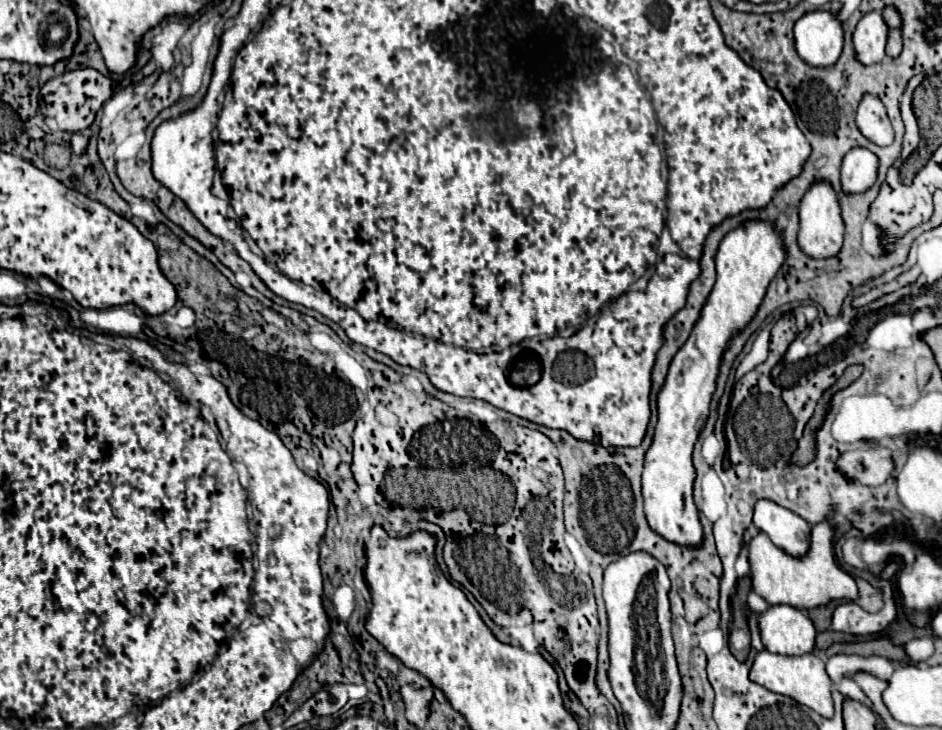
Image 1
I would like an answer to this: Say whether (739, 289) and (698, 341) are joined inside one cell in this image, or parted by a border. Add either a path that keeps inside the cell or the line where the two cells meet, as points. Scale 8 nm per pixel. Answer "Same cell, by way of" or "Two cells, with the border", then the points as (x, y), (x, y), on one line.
Same cell, by way of (727, 317)

